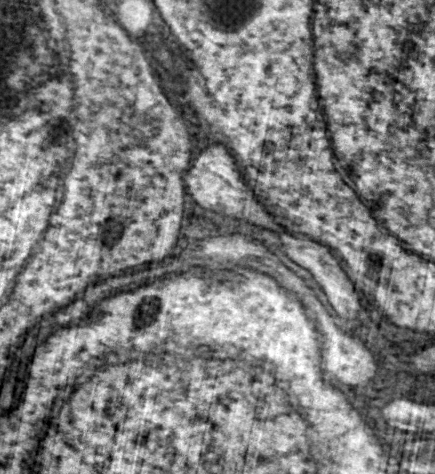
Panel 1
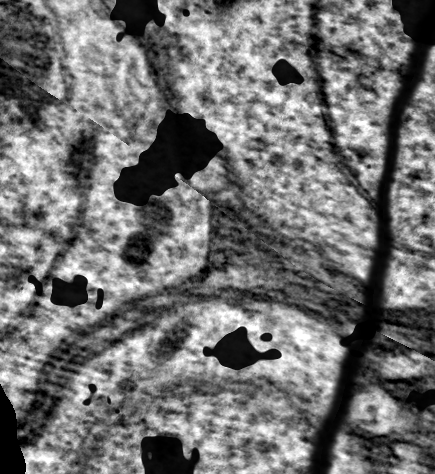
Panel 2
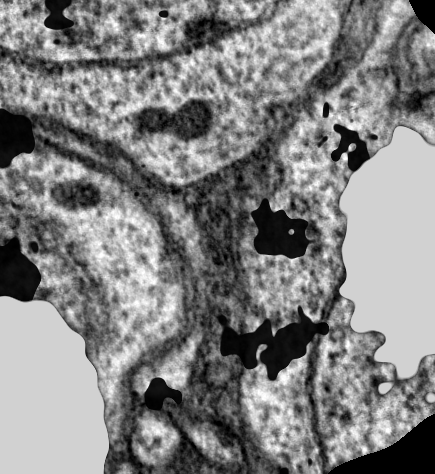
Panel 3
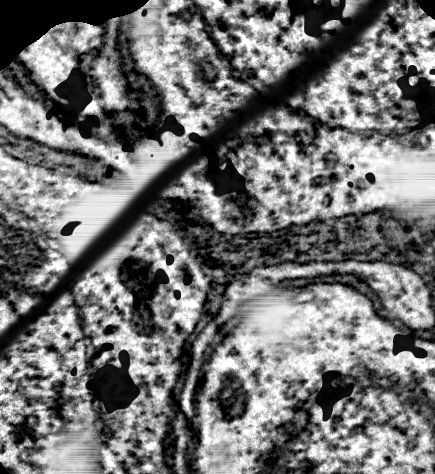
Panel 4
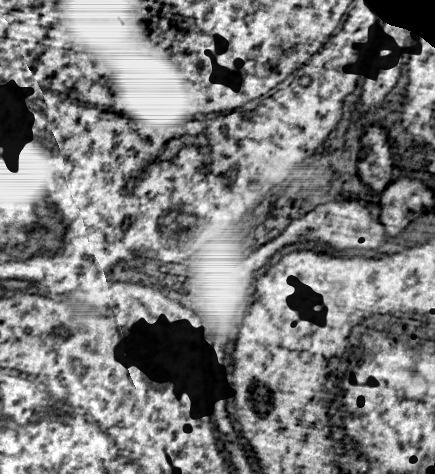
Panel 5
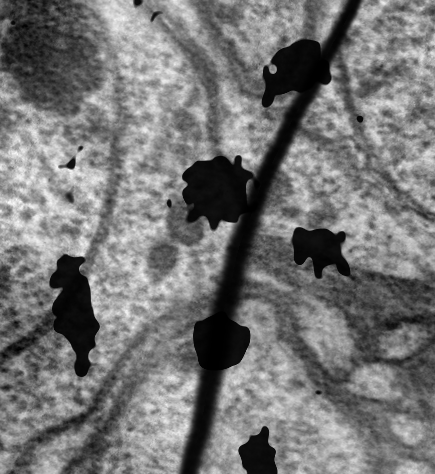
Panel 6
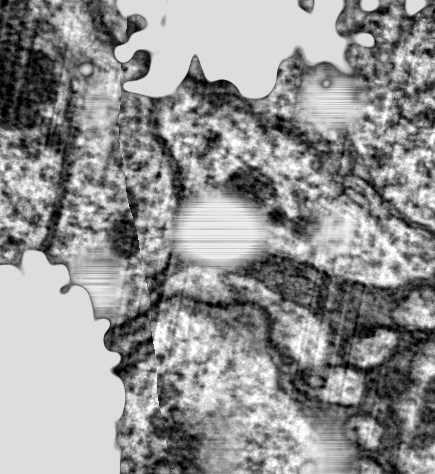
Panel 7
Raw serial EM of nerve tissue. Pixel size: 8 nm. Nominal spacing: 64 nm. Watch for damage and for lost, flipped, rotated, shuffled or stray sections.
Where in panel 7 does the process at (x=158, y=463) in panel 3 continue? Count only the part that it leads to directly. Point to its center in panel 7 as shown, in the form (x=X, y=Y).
(x=347, y=387)

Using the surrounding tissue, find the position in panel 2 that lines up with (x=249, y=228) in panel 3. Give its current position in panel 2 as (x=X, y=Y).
(x=243, y=210)

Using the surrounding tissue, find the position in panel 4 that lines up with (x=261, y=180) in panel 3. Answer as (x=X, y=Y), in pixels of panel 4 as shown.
(x=194, y=204)

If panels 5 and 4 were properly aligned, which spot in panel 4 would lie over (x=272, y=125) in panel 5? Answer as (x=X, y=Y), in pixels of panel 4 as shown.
(x=369, y=161)

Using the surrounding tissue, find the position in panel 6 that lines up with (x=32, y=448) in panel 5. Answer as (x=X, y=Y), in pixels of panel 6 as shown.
(x=55, y=142)

